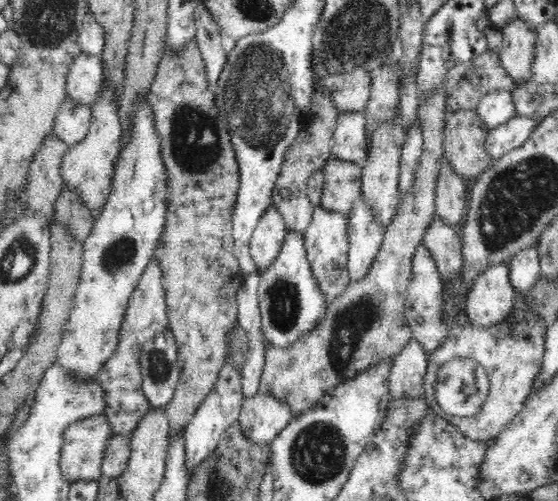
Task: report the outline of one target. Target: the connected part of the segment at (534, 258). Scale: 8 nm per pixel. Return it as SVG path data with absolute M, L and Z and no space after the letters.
M535 245L520 250L510 260L508 267L509 279L511 279L515 292L518 294L529 292L540 279L540 258Z

